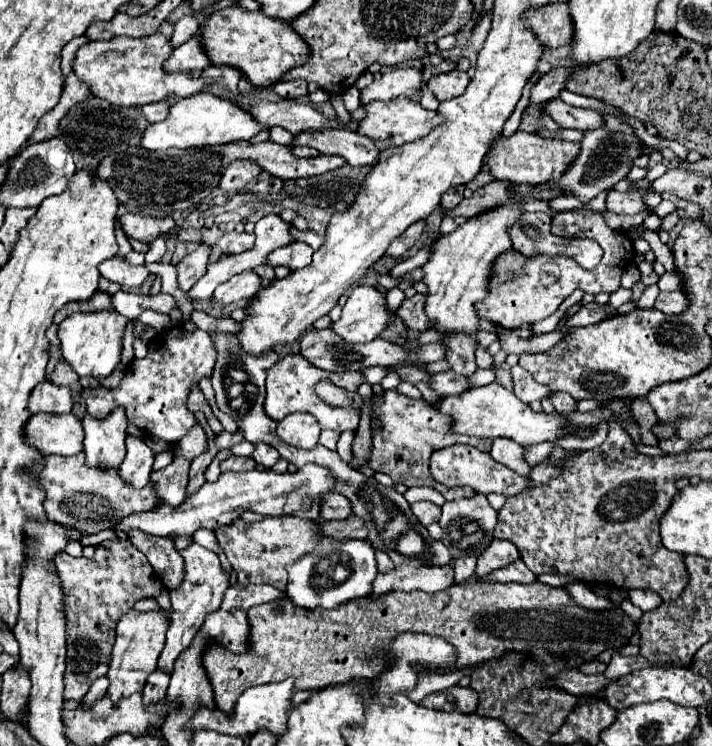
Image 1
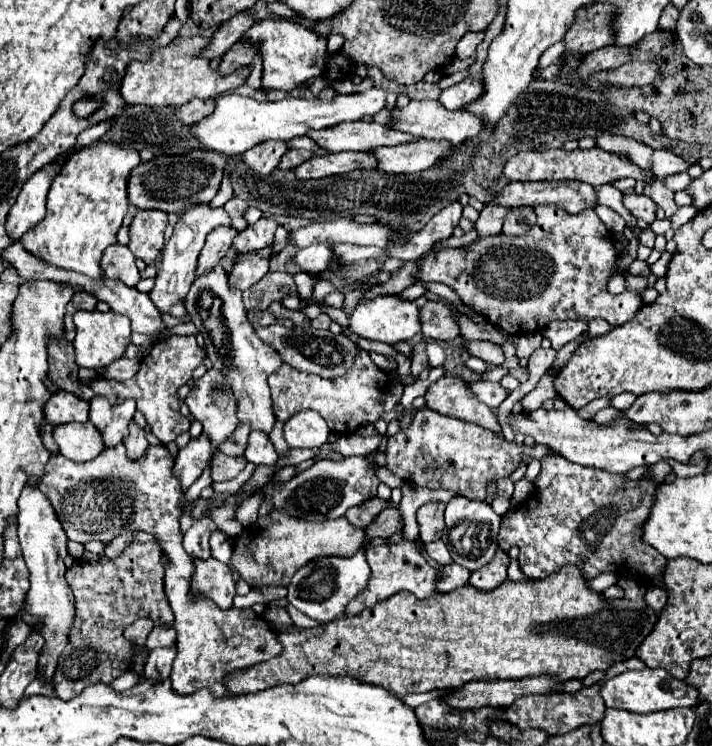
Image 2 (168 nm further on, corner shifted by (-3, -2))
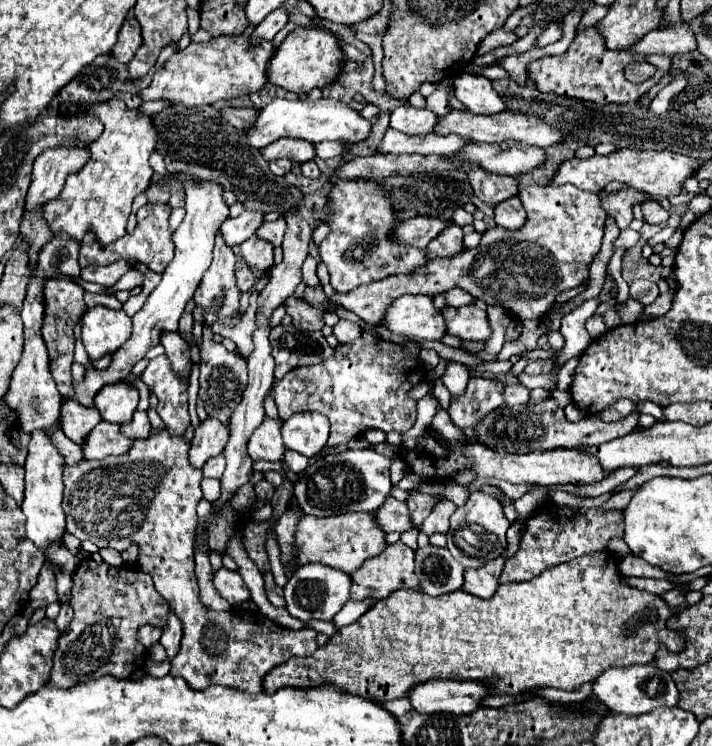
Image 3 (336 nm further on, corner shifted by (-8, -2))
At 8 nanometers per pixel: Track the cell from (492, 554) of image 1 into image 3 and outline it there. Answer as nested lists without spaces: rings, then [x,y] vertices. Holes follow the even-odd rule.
[[[498,557],[498,559],[492,559],[490,563],[484,563],[482,567],[474,569],[474,571],[466,571],[464,573],[464,591],[468,591],[470,595],[476,595],[476,597],[492,597],[498,589],[498,579],[500,579],[500,573],[502,573],[502,567],[504,567],[504,557]]]

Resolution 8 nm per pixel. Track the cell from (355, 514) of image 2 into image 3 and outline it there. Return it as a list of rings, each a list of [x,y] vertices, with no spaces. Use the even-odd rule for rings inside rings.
[[[392,495],[382,503],[382,507],[378,507],[374,511],[374,519],[378,523],[378,527],[386,533],[390,531],[398,531],[404,533],[408,529],[412,529],[414,525],[408,519],[408,511],[406,511],[406,503],[394,499]]]

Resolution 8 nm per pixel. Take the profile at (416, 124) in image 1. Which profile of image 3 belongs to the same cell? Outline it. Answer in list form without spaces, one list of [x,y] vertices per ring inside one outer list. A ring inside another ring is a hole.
[[[452,109],[448,115],[438,117],[438,123],[434,125],[434,133],[436,135],[456,133],[460,137],[470,139],[472,143],[518,141],[518,143],[528,143],[528,145],[536,145],[536,147],[550,147],[558,141],[562,141],[562,135],[558,135],[558,131],[554,131],[554,127],[550,127],[546,121],[532,117],[532,115],[530,117],[528,115],[516,115],[512,111],[502,111],[502,113],[496,113],[496,115],[474,115],[470,111]]]

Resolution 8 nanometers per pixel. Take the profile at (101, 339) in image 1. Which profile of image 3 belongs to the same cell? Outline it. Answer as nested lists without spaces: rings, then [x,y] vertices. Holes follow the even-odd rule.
[[[94,307],[82,317],[82,343],[90,359],[116,353],[132,335],[132,319],[120,309]]]

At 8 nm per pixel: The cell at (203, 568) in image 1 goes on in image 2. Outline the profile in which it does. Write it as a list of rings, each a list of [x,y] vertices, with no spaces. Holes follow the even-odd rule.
[[[195,559],[195,575],[191,583],[193,593],[201,593],[215,601],[221,609],[233,607],[235,597],[235,581],[233,571],[229,565],[217,561],[217,559]]]

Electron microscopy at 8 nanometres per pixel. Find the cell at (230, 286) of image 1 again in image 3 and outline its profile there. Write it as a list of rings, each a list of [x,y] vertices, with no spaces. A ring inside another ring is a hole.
[[[250,237],[240,245],[240,253],[246,261],[248,269],[256,269],[260,273],[266,273],[272,265],[274,265],[274,257],[272,257],[272,247],[270,243]]]

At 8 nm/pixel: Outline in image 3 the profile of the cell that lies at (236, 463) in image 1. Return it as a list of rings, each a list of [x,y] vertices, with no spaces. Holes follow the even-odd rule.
[[[216,455],[214,459],[210,459],[210,463],[206,463],[206,467],[204,467],[202,471],[204,471],[204,477],[220,479],[222,473],[224,473],[224,467],[226,467],[226,459],[224,459],[224,455]]]

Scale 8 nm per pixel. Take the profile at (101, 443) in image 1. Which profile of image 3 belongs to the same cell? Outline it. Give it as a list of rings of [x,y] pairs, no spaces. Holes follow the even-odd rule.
[[[114,383],[102,387],[94,399],[96,409],[104,421],[126,425],[132,421],[132,413],[138,405],[138,391],[130,383]]]

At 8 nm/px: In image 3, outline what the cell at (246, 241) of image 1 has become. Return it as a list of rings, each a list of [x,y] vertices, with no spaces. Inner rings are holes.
[[[280,217],[272,223],[262,223],[254,235],[258,239],[264,239],[264,241],[272,243],[272,247],[280,247],[280,243],[284,239],[284,231],[286,231],[286,219]]]

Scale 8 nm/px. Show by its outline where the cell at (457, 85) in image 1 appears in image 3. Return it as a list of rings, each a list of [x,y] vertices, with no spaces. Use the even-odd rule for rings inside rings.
[[[460,73],[454,79],[454,91],[456,99],[476,115],[490,115],[490,113],[500,113],[504,107],[500,95],[494,91],[492,83],[486,77],[478,77],[472,73]]]

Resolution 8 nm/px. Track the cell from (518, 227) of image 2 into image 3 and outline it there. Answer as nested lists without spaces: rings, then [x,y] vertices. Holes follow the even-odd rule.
[[[510,197],[496,205],[496,225],[504,229],[520,229],[526,223],[526,211],[520,197]]]

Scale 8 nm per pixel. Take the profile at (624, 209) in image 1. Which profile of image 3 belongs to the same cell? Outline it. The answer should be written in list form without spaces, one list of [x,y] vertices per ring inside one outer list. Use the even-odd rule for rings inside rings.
[[[646,201],[642,205],[642,213],[646,223],[666,223],[670,217],[670,213],[658,201]]]

